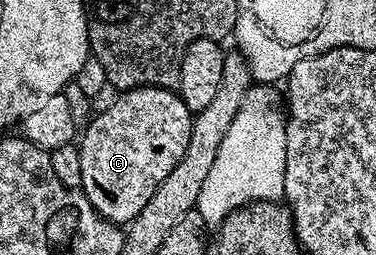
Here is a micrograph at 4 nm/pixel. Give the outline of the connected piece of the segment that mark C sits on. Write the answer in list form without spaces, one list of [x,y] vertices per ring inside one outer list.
[[[153,85],[117,93],[110,108],[93,113],[78,138],[82,156],[82,184],[79,189],[106,221],[127,224],[142,212],[142,208],[146,208],[150,196],[158,192],[158,184],[162,184],[162,180],[174,172],[174,164],[182,160],[186,144],[190,144],[193,117],[194,111],[186,108],[175,89]]]

